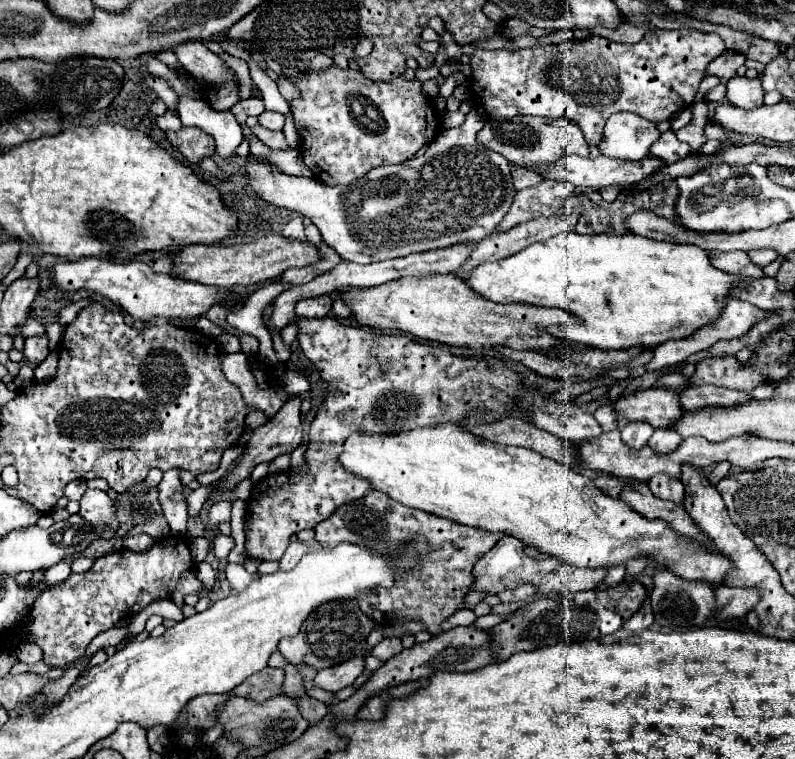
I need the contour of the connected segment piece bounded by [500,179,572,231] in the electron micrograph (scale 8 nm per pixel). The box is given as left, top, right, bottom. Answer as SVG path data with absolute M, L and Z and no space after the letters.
M550 179L542 181L532 189L518 191L510 213L504 217L506 221L500 223L500 231L506 231L534 217L550 217L562 209L568 197L572 197L572 185L566 181L550 181Z

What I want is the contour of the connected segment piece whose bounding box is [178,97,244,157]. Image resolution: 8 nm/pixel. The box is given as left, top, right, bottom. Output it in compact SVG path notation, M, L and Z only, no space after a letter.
M180 97L178 117L184 127L198 127L216 141L216 153L220 157L232 157L242 143L242 129L230 111L218 113L206 101Z

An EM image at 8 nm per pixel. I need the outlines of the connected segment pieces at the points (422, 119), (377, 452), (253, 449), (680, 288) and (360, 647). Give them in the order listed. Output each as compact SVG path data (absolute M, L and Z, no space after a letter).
M328 67L324 71L308 71L302 79L294 79L302 97L290 101L290 111L296 129L302 137L302 159L312 169L314 179L330 185L350 185L354 179L364 177L370 169L380 165L402 163L412 157L418 149L432 143L438 135L438 115L434 105L422 95L422 83L412 79L404 81L398 77L390 83L374 83L360 71Z
M432 425L418 427L412 431L400 431L396 435L370 435L364 431L354 431L342 445L338 463L362 479L366 479L376 491L386 493L394 501L414 507L436 517L452 519L460 525L472 525L486 531L504 531L522 539L526 545L538 547L542 553L568 561L576 567L612 567L626 563L640 553L652 555L656 561L664 563L672 573L696 581L706 579L712 585L720 585L724 573L728 571L728 561L718 553L698 547L688 537L678 535L664 521L646 519L632 511L624 501L612 499L594 487L594 481L560 465L560 461L542 457L540 453L526 447L512 447L492 443L488 439L472 435L460 425Z
M296 395L296 397L288 399L288 401L284 403L284 407L282 407L266 425L262 425L260 429L254 429L254 433L252 433L252 437L250 437L250 441L248 441L248 451L246 451L246 455L242 457L242 461L238 463L236 471L230 473L224 483L220 483L220 487L218 487L218 489L220 489L220 491L218 491L220 495L222 495L224 489L230 489L230 487L234 487L236 483L240 483L242 479L250 477L252 469L254 469L258 463L272 461L272 459L276 459L278 455L284 455L284 453L292 453L292 451L302 443L302 423L300 423L300 405L302 405L302 401L304 401L302 395Z
M576 231L554 235L546 241L528 245L526 249L504 257L500 261L486 261L472 271L464 283L482 297L504 303L518 301L544 307L560 307L570 315L580 317L578 325L550 325L548 333L592 345L600 349L626 349L626 347L648 347L654 349L668 339L680 339L692 335L698 327L712 323L720 317L726 305L726 295L734 287L744 287L734 275L718 271L710 265L704 249L696 245L680 245L666 241L652 241L632 233L624 235L580 235Z
M332 601L322 605L322 609L316 609L296 637L280 641L278 651L292 665L308 665L320 671L324 667L340 665L352 657L366 657L366 637L370 627L374 627L374 623L358 609L356 601Z

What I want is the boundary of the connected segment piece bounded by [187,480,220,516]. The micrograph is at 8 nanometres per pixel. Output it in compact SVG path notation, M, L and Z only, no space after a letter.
M220 480L213 482L206 487L199 487L192 491L187 499L188 512L190 516L197 516L203 508L204 503L209 498L212 491L214 491Z

